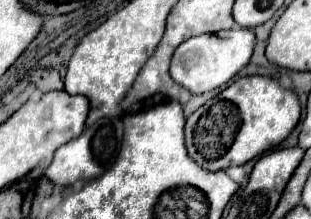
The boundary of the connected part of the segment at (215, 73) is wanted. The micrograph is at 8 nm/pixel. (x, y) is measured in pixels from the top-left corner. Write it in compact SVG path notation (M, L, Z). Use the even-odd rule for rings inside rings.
M231 28L231 30L221 30L217 34L203 34L189 38L173 54L171 76L177 84L191 90L191 94L211 92L227 84L231 78L237 76L241 68L247 66L253 54L253 44L255 44L255 34L249 28Z

